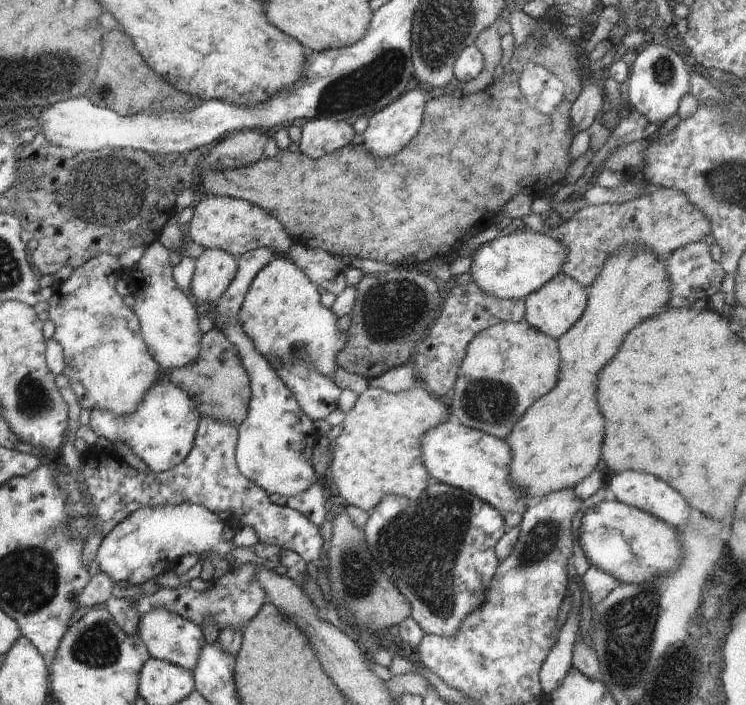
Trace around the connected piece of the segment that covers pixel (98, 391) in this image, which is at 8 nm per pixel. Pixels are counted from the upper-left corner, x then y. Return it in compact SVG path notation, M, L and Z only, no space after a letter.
M100 253L75 268L69 279L51 285L52 296L48 302L49 319L55 324L53 339L62 345L65 356L64 376L69 380L82 409L100 409L126 417L143 401L146 393L158 380L160 365L148 354L141 335L136 313L128 307L114 285L122 276L120 259L110 253Z

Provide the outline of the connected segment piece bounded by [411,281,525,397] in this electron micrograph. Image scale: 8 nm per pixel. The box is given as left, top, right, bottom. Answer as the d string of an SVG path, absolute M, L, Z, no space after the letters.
M474 281L465 285L453 283L450 296L443 301L428 336L416 347L416 358L411 365L418 376L418 384L436 397L448 394L454 390L467 346L476 334L498 322L518 322L524 319L524 315L524 299L496 298L486 294Z

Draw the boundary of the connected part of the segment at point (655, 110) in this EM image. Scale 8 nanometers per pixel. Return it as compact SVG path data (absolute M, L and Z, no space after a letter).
M662 42L654 43L636 56L625 84L627 108L634 107L648 122L664 122L677 115L680 100L690 93L690 62L685 62L677 47Z

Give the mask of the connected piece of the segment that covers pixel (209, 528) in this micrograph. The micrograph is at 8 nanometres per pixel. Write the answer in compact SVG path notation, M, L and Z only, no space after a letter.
M186 502L139 508L102 539L95 559L101 572L107 574L114 584L123 581L143 585L147 580L156 579L158 574L174 571L186 554L205 556L212 551L228 557L228 552L236 546L222 538L224 527L226 525L219 516L202 505Z

